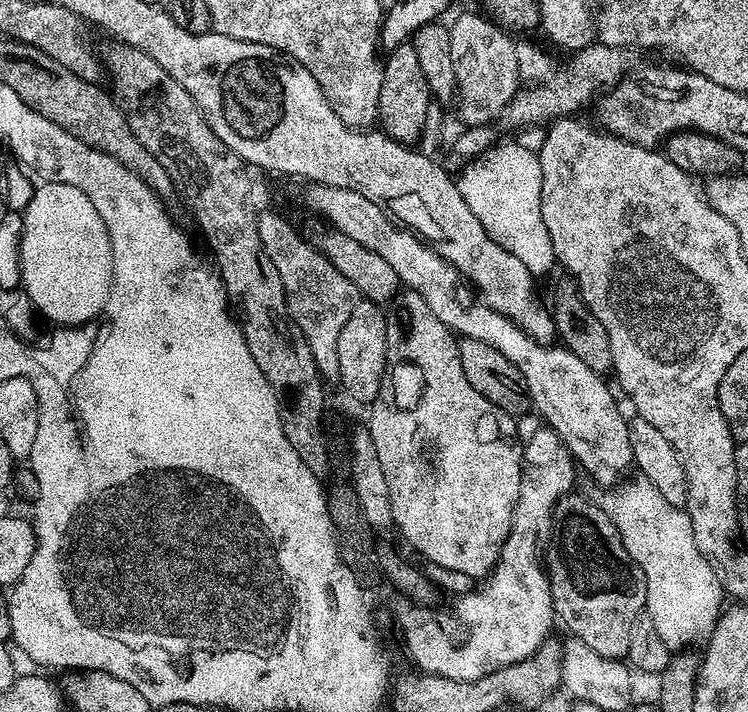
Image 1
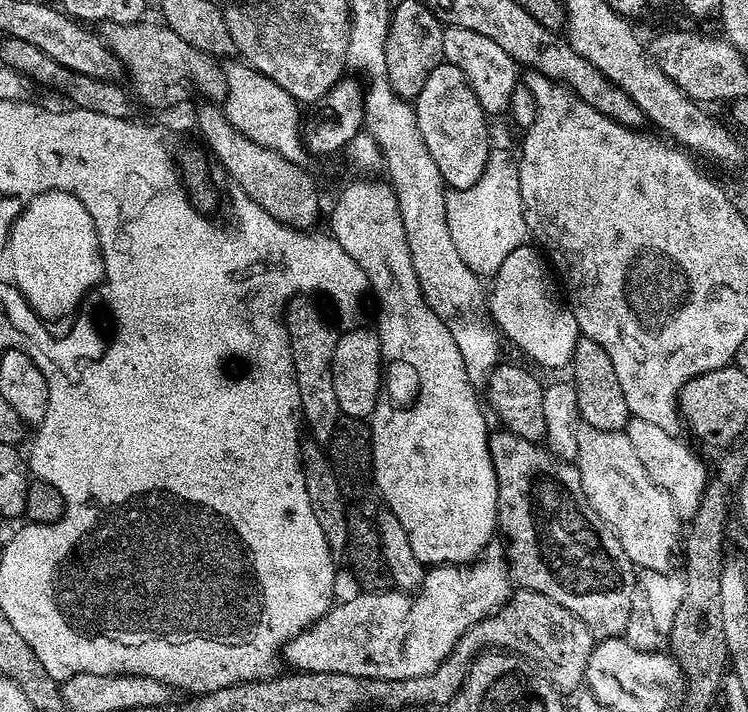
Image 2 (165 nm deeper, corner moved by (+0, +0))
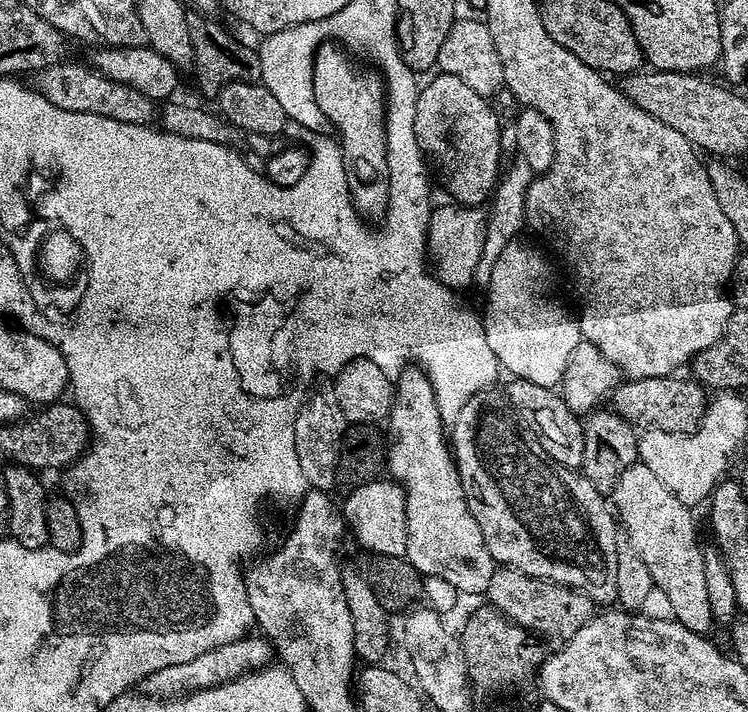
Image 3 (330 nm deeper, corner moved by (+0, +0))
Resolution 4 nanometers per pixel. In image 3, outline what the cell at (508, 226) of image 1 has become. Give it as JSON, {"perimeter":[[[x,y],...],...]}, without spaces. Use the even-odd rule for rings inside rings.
{"perimeter":[[[447,202],[433,207],[428,223],[428,243],[426,256],[434,269],[434,275],[441,284],[453,290],[461,290],[476,279],[476,267],[482,258],[482,246],[486,234],[486,212],[480,206],[461,206]]]}

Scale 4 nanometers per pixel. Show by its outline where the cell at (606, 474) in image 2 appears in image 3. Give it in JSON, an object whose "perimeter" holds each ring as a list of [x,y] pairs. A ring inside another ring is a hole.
{"perimeter":[[[639,462],[631,464],[616,480],[616,486],[610,492],[610,500],[623,531],[629,536],[631,551],[636,552],[642,562],[646,562],[646,570],[650,570],[653,585],[662,589],[666,598],[670,598],[673,617],[692,632],[711,633],[714,621],[710,614],[710,598],[706,596],[704,554],[702,544],[696,541],[696,524],[692,521],[693,509],[678,502],[678,498],[674,498],[674,494],[670,494],[666,486],[662,486],[661,480],[645,464]]]}

